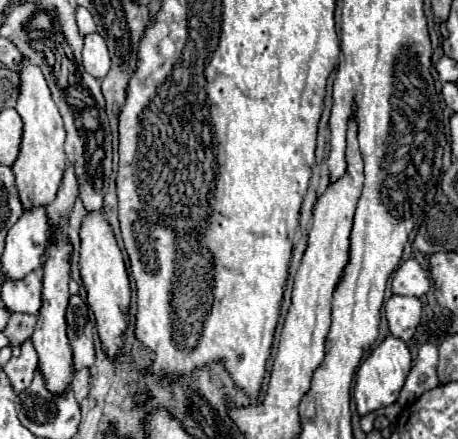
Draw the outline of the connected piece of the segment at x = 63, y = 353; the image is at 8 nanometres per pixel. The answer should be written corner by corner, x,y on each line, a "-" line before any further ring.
56,231
50,237
48,249
46,249
46,261
42,265
44,269
44,291
42,291
42,309
38,313
38,323
32,333
32,343
38,353
38,369
44,373
46,385
50,393
64,393
64,389
70,387
74,369
72,369
72,347
66,337
66,307
68,307
68,281
70,281
70,255
72,255
72,245
66,239
64,231

